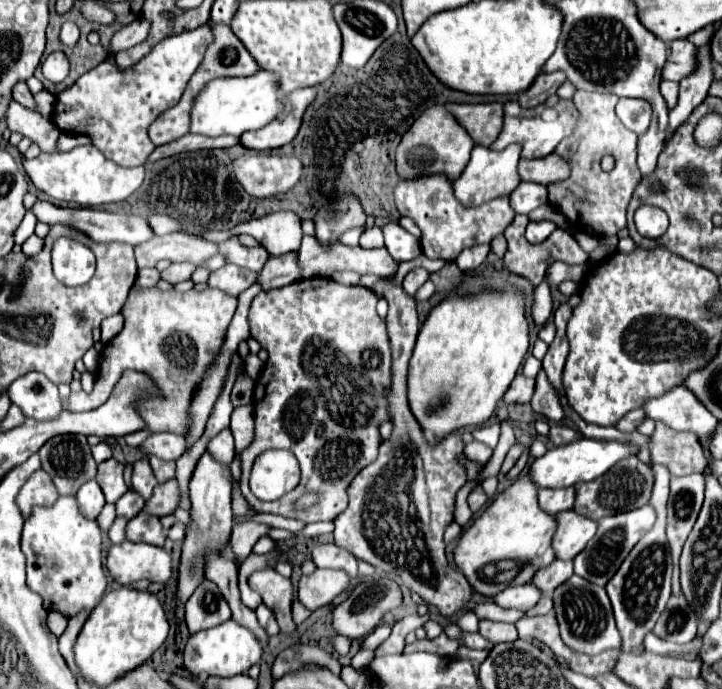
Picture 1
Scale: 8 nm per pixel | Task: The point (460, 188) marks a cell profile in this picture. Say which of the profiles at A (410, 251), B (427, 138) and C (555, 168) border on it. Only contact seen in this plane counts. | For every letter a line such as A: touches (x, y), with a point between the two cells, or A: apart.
A: apart
B: touches (465, 165)
C: touches (517, 170)

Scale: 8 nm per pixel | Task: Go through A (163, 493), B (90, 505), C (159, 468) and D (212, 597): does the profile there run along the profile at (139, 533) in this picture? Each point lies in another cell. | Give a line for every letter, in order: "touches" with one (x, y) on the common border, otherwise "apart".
A: touches (150, 514)
B: apart
C: apart
D: apart

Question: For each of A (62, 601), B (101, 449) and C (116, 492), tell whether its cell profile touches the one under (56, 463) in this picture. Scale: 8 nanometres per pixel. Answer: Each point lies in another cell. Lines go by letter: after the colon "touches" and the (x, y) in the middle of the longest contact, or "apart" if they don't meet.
A: touches (66, 495)
B: touches (92, 455)
C: touches (96, 471)

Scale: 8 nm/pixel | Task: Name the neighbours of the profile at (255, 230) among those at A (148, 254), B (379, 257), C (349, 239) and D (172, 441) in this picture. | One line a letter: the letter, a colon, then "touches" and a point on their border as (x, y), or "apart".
A: touches (208, 240)
B: touches (300, 242)
C: apart
D: apart

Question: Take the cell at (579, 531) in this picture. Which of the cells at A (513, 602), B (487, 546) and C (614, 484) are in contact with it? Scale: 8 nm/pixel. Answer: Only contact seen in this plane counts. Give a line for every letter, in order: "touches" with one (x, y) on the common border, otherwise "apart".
A: apart
B: touches (552, 536)
C: touches (584, 515)

